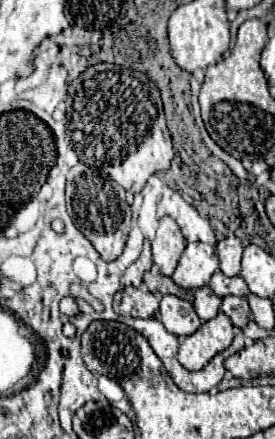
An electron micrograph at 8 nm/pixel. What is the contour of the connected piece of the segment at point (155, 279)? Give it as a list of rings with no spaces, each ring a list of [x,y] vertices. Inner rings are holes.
[[[145,272],[143,276],[145,286],[153,292],[153,294],[175,294],[179,298],[185,298],[185,290],[181,290],[173,278],[165,278],[161,274],[153,274],[153,272]]]

